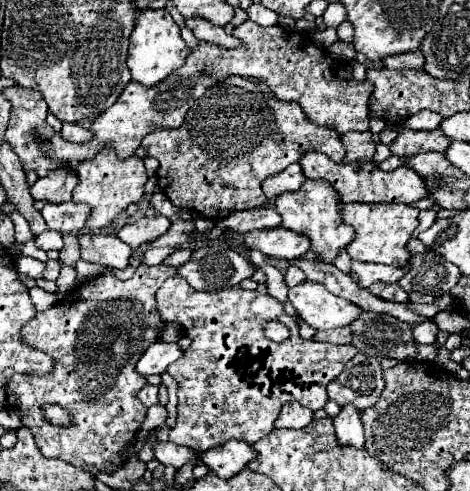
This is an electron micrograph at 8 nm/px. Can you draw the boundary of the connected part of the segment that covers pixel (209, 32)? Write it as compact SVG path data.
M188 18L188 20L184 20L184 24L186 24L186 28L190 28L194 32L194 36L198 40L214 42L214 44L220 44L226 48L238 48L240 46L238 38L226 34L222 26L212 26L212 22L208 22L206 18Z

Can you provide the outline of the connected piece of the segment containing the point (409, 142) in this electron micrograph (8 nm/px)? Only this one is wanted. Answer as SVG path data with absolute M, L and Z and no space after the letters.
M402 128L398 138L390 144L392 154L396 156L414 156L420 152L444 152L452 140L442 134L442 130L410 130Z

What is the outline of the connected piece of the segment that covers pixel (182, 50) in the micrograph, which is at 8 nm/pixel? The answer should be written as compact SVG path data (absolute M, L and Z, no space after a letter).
M142 10L136 28L130 36L130 52L128 52L128 68L132 72L132 80L144 86L156 86L164 80L172 70L178 70L184 64L188 54L186 42L180 38L180 28L172 20L168 10Z

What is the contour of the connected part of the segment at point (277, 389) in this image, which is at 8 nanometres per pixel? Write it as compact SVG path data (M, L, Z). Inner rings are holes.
M174 276L168 278L168 282L164 282L156 292L156 304L160 316L166 322L182 324L186 336L192 340L192 346L184 352L184 356L178 362L170 364L166 370L178 382L178 424L170 430L170 440L200 452L216 448L230 438L248 444L258 442L274 430L274 422L282 406L290 400L298 400L312 410L322 408L328 400L328 382L332 382L344 370L346 362L358 352L350 344L336 346L326 342L322 344L302 340L298 334L296 320L284 312L282 302L274 300L268 294L244 290L240 286L232 286L220 292L198 292L192 290L192 286L188 286L184 278ZM270 320L278 320L286 328L290 328L290 338L286 342L272 346L272 340L264 336L264 326Z

